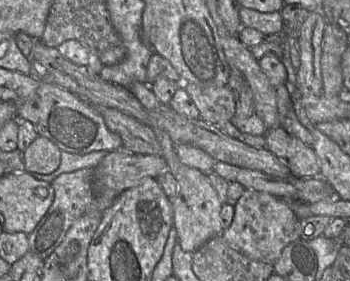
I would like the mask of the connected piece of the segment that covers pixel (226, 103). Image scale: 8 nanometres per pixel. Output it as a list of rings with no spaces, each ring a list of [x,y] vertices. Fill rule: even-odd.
[[[182,83],[199,111],[200,118],[215,125],[231,121],[235,116],[235,100],[231,89],[222,87],[200,87],[193,83]]]

